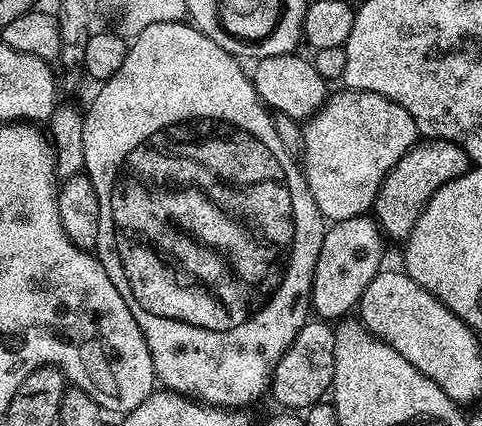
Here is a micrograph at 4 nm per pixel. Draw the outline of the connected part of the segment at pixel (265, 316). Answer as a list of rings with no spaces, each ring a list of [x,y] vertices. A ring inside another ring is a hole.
[[[188,22],[149,24],[138,32],[132,42],[129,43],[127,61],[123,61],[119,73],[115,73],[110,79],[104,80],[98,86],[101,88],[98,89],[97,96],[90,101],[89,108],[86,106],[83,111],[85,117],[83,121],[84,174],[88,175],[89,180],[95,185],[95,193],[99,197],[99,237],[95,248],[97,260],[103,265],[103,269],[107,269],[107,277],[111,277],[111,285],[115,285],[115,289],[119,289],[119,297],[123,297],[123,301],[127,301],[127,309],[131,309],[131,317],[135,317],[135,321],[147,341],[147,349],[151,353],[156,382],[162,388],[174,391],[176,395],[183,395],[185,398],[192,399],[202,405],[220,409],[245,409],[248,403],[255,402],[264,391],[266,394],[270,390],[273,370],[279,361],[279,357],[283,357],[283,353],[289,348],[291,341],[295,341],[299,329],[303,329],[303,325],[307,322],[305,310],[308,312],[311,307],[315,261],[319,257],[319,249],[323,245],[323,237],[327,230],[327,221],[319,213],[319,209],[315,205],[315,197],[311,197],[311,189],[307,185],[298,160],[286,149],[283,141],[279,141],[279,133],[275,133],[272,114],[261,102],[256,89],[253,88],[253,80],[247,74],[246,68],[244,71],[240,66],[244,67],[234,56],[228,55],[223,49],[219,49],[219,45],[215,45],[215,41],[211,41],[211,37],[207,37]]]

